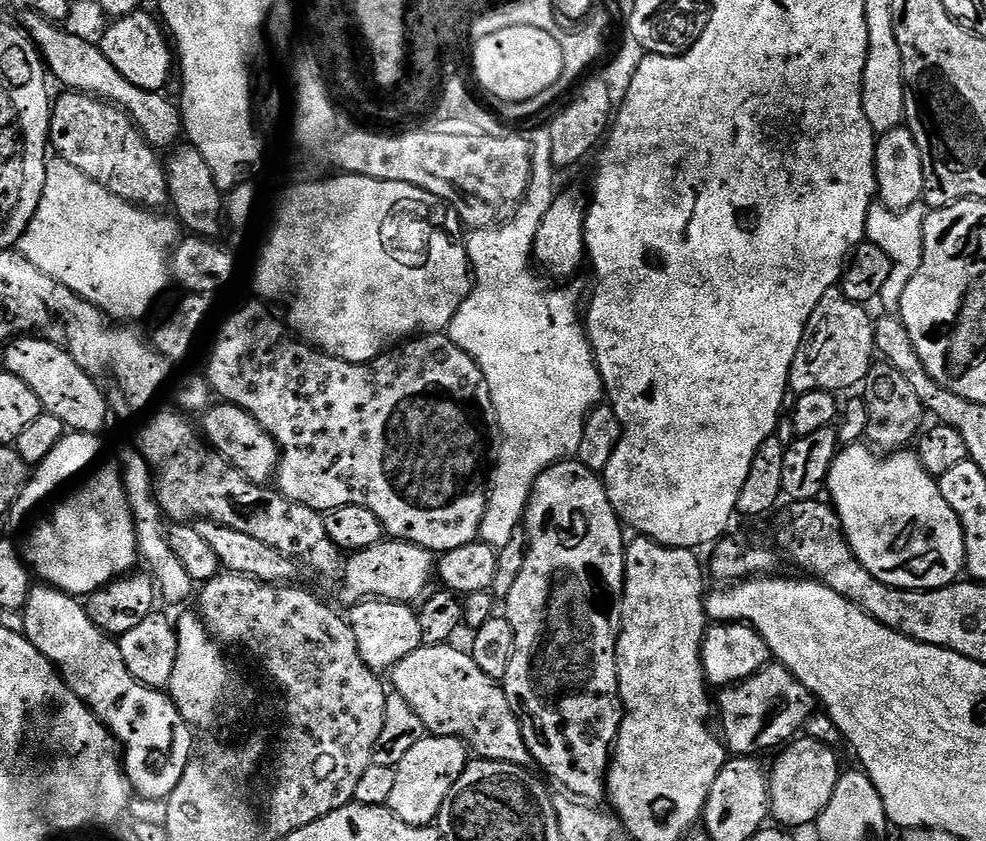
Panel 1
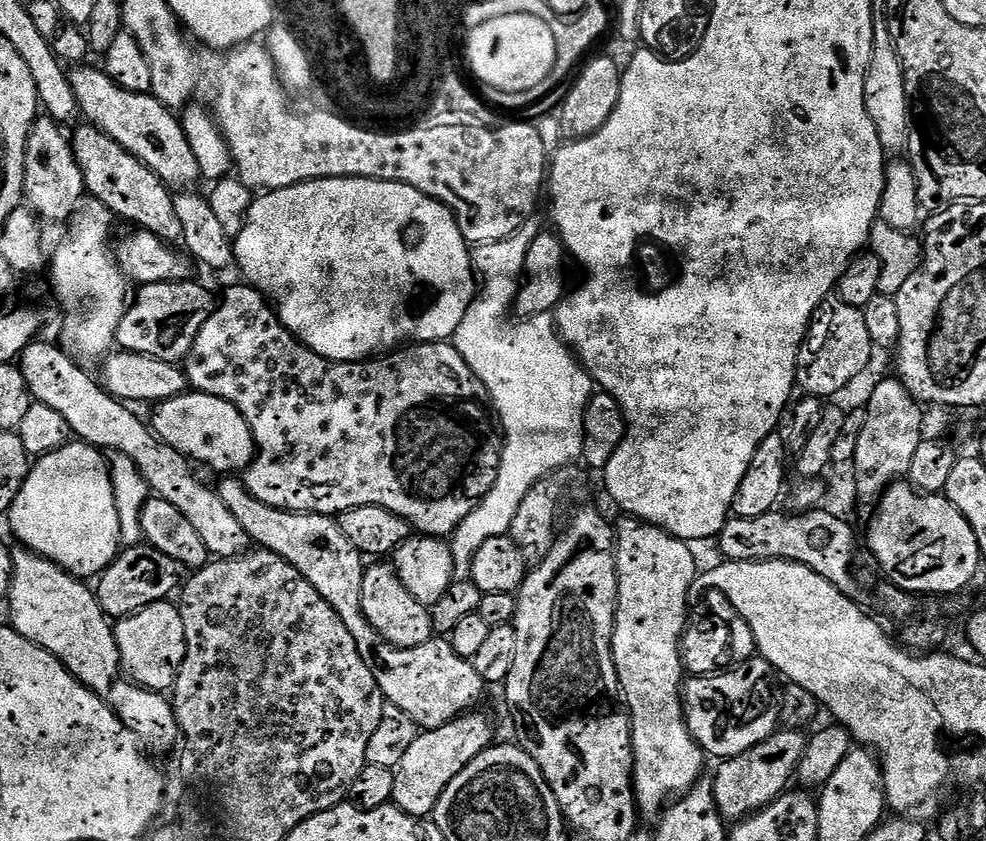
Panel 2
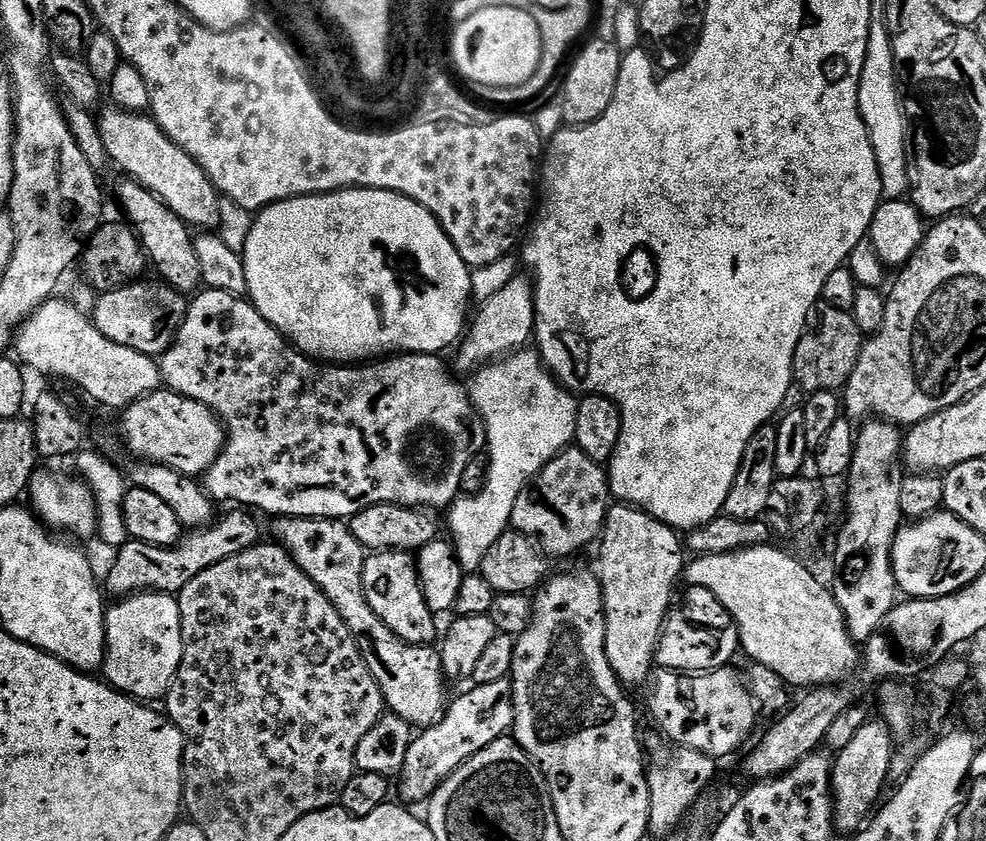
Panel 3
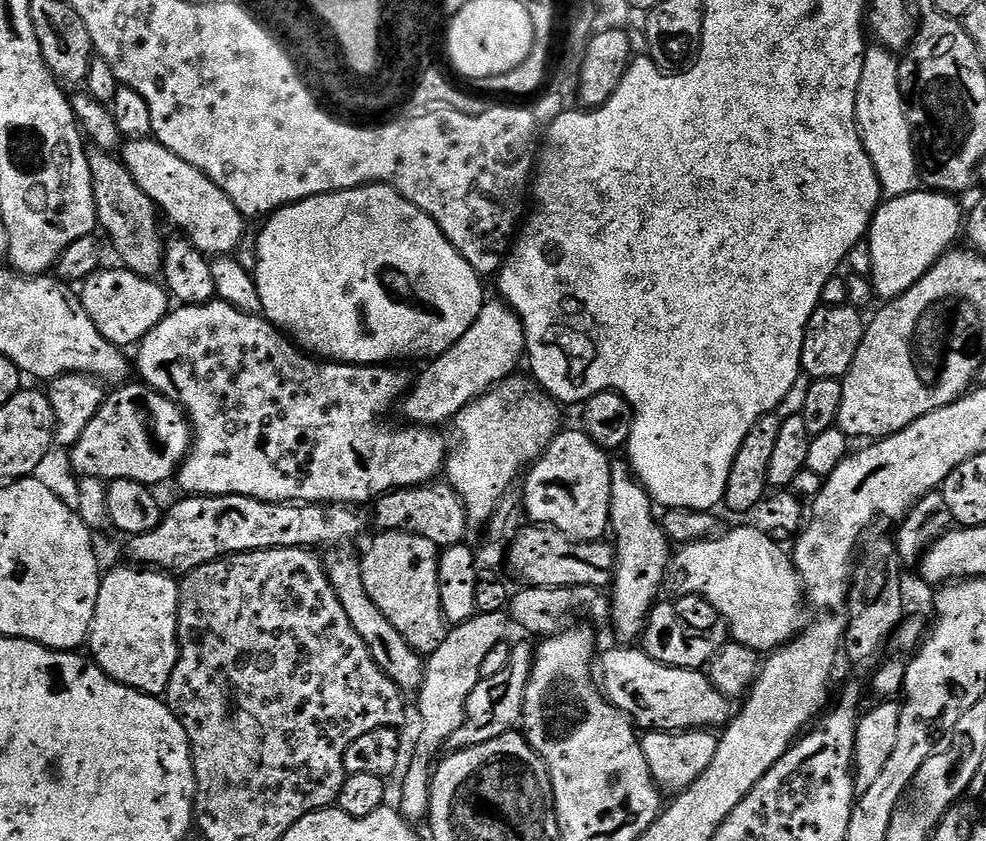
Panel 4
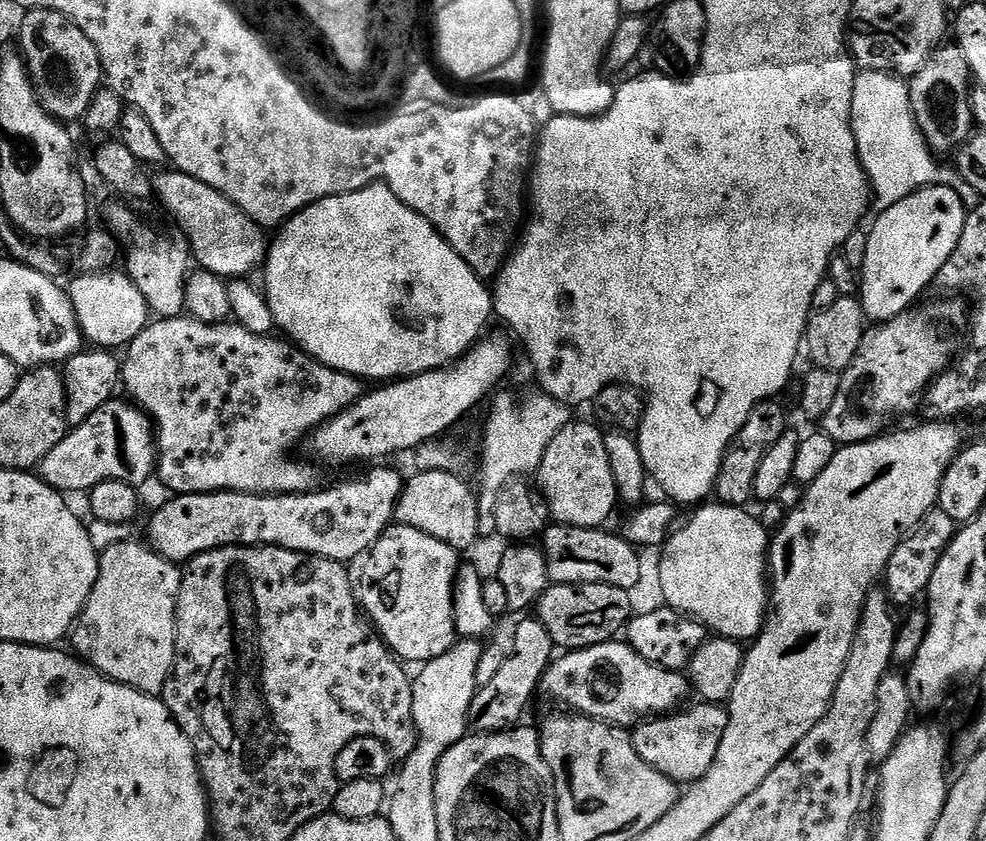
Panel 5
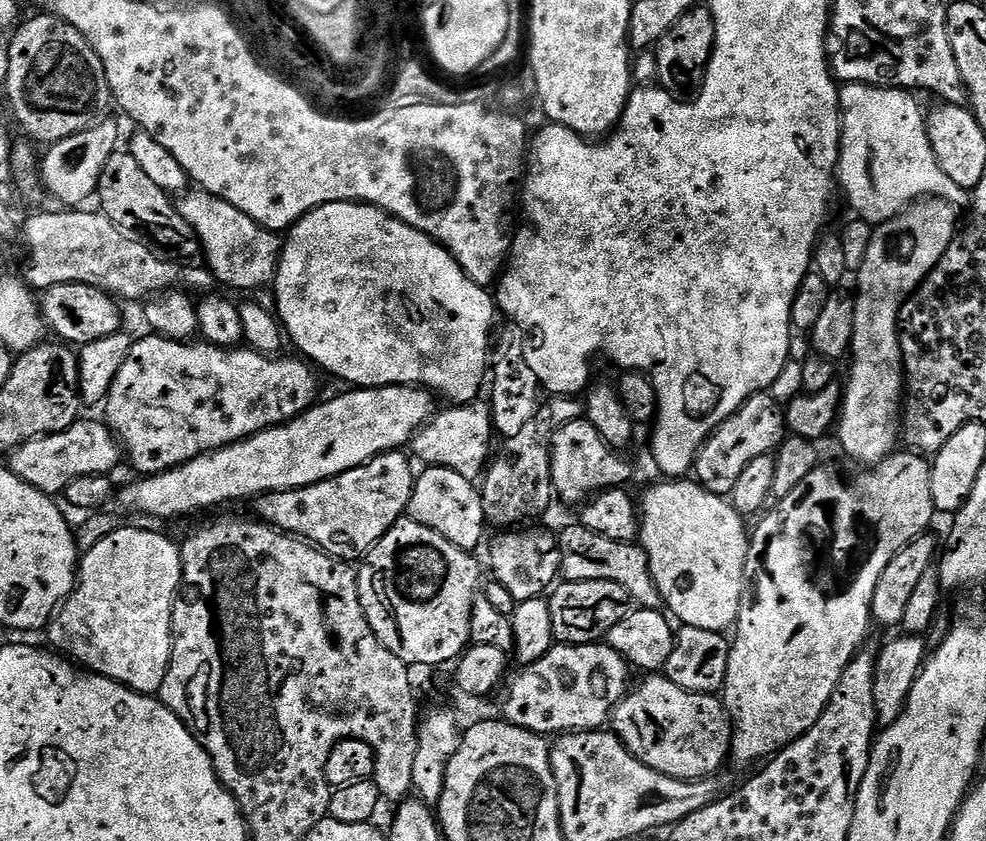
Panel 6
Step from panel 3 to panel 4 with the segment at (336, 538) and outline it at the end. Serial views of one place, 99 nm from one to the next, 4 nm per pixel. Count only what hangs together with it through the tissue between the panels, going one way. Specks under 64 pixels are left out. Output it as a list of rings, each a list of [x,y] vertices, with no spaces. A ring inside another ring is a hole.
[[[336,546],[323,553],[322,563],[330,586],[334,586],[334,594],[338,594],[338,602],[342,602],[342,610],[346,610],[346,618],[350,618],[350,626],[354,626],[354,630],[358,630],[358,634],[362,638],[362,642],[366,642],[374,662],[378,662],[378,666],[397,684],[401,692],[405,694],[419,693],[420,684],[424,681],[425,661],[412,651],[410,645],[402,638],[402,634],[398,634],[398,630],[394,630],[394,626],[390,626],[390,622],[382,614],[382,610],[378,610],[378,606],[374,606],[370,594],[366,594],[366,590],[362,586],[361,557],[355,556],[350,549],[351,547],[348,546]]]

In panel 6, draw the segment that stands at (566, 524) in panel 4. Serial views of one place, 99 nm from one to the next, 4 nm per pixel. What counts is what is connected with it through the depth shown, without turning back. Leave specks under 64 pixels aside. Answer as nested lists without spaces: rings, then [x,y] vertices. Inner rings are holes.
[[[575,418],[561,423],[550,439],[552,460],[552,491],[568,504],[583,505],[601,492],[627,485],[632,468],[619,451],[613,450],[594,430],[586,418]]]

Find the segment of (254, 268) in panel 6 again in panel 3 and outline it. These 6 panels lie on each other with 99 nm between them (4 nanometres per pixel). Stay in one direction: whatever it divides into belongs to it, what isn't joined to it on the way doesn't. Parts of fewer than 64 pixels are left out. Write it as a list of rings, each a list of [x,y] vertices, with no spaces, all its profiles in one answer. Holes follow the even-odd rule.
[[[115,106],[106,108],[99,113],[98,123],[109,161],[115,167],[117,164],[125,177],[137,180],[143,188],[166,202],[166,206],[170,206],[170,210],[174,210],[174,214],[178,214],[178,218],[182,218],[193,229],[219,229],[216,227],[220,224],[222,197],[204,172],[204,167],[176,145],[151,115],[128,112]]]

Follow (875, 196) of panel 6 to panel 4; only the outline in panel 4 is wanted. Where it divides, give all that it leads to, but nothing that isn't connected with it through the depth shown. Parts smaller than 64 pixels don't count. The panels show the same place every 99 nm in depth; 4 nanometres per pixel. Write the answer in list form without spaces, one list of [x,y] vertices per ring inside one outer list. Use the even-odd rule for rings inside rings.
[[[872,46],[864,53],[862,82],[858,82],[858,94],[856,95],[856,124],[860,127],[860,137],[866,154],[870,154],[870,162],[878,174],[881,193],[891,198],[917,191],[918,157],[916,145],[912,142],[912,128],[908,124],[908,110],[904,103],[904,95],[900,92],[900,60],[887,48]]]

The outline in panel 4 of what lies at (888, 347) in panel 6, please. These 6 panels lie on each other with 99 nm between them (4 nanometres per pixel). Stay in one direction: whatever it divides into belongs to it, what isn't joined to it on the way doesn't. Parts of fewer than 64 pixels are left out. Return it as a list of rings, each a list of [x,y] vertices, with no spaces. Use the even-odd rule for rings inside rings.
[[[917,190],[904,196],[885,199],[877,208],[868,227],[872,269],[872,291],[881,301],[897,300],[910,286],[914,286],[940,257],[953,247],[956,235],[962,232],[962,212],[955,195],[947,192]]]

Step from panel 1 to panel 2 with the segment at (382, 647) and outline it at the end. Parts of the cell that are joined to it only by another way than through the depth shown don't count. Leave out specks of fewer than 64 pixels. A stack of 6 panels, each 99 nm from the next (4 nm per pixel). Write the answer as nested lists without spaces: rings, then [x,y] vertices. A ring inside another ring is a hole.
[[[376,562],[373,566],[365,567],[362,578],[362,590],[360,591],[360,601],[362,610],[374,626],[374,630],[388,644],[393,644],[396,648],[413,648],[422,646],[422,642],[433,639],[432,613],[398,578],[395,568],[388,562]]]

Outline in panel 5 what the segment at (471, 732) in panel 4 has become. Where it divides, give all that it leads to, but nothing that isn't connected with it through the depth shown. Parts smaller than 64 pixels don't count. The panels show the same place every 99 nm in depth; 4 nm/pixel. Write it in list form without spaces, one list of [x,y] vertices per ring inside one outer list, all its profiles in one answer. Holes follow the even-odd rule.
[[[529,618],[520,620],[512,632],[512,652],[505,655],[498,674],[494,674],[491,682],[476,689],[476,696],[470,702],[468,723],[471,731],[476,734],[503,732],[511,729],[516,720],[528,708],[532,694],[541,685],[542,677],[554,656],[552,639],[546,634],[546,628],[540,620]],[[553,652],[553,653],[552,653]],[[516,720],[516,721],[515,721]]]

